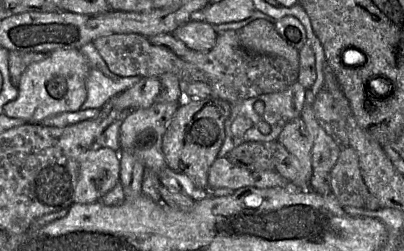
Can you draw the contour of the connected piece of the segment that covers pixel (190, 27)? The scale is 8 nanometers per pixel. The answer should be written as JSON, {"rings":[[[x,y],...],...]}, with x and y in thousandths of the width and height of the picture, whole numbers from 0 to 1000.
{"rings":[[[498,72],[475,76],[446,100],[426,135],[470,195],[488,203],[520,199],[540,143],[530,104]]]}

